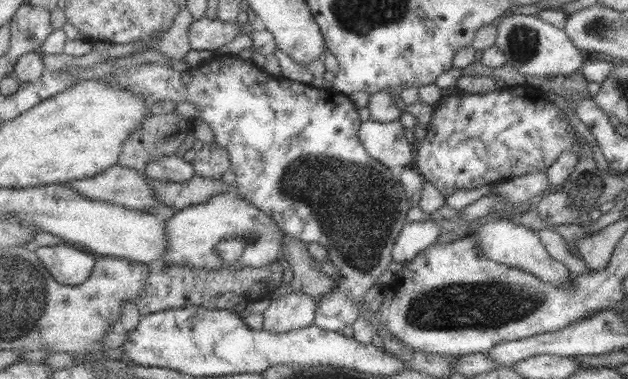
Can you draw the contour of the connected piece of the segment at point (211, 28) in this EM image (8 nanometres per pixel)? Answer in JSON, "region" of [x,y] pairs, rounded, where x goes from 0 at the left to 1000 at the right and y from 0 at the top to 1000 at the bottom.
{"region":[[[338,42],[312,50],[303,69],[303,108],[309,132],[336,132],[344,140],[349,127],[373,111],[385,92],[385,63],[354,58]]]}

